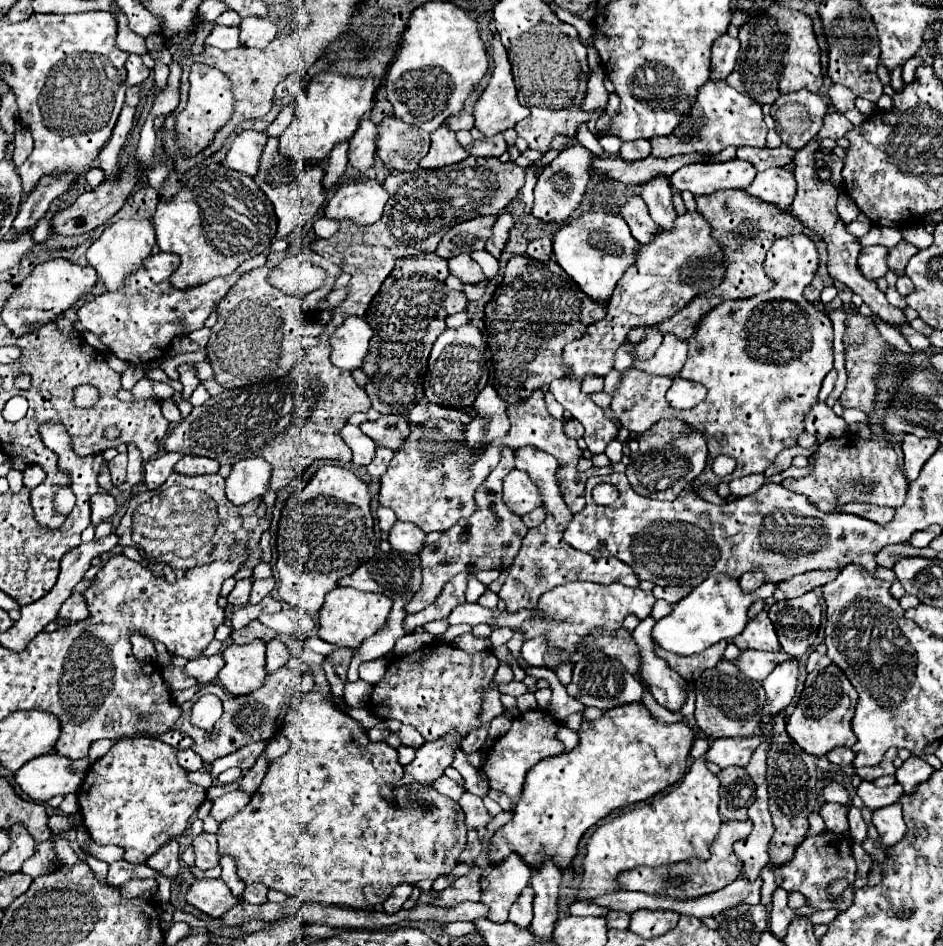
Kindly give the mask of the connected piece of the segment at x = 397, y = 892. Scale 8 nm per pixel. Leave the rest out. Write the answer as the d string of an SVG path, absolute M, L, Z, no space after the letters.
M404 883L404 885L398 885L394 891L392 891L392 895L384 901L384 911L388 913L388 915L392 915L392 913L396 913L396 911L400 911L402 909L402 905L406 903L406 899L412 895L412 885L408 885L408 883Z

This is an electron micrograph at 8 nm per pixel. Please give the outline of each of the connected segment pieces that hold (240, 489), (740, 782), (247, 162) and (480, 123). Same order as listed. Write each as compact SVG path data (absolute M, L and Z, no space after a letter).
M262 457L238 461L226 479L228 501L234 505L246 505L248 501L264 497L270 483L270 471L270 465Z
M726 767L718 775L720 779L720 815L722 821L744 821L748 807L754 801L754 785L742 767Z
M242 131L240 135L236 135L236 139L226 155L226 165L238 173L256 177L266 141L268 141L266 133Z
M494 37L492 41L492 59L494 59L494 75L488 83L488 87L484 89L484 93L480 95L480 99L474 105L474 119L476 119L476 129L482 131L486 137L494 137L496 133L502 133L506 129L512 129L518 121L522 121L524 117L528 117L530 109L522 107L518 103L516 97L516 87L514 87L514 77L510 71L510 61L506 55L504 45L500 43L498 37Z

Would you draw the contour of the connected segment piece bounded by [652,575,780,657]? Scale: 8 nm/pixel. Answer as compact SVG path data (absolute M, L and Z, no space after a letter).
M724 575L710 577L704 583L700 583L698 587L694 587L688 597L684 597L680 603L676 603L674 611L668 617L656 621L656 625L652 629L652 641L654 641L654 645L658 645L666 651L672 651L676 655L682 655L682 657L700 653L722 639L728 641L744 629L746 611L750 607L750 601L772 597L774 591L778 589L778 585L780 583L766 581L760 589L756 589L752 593L744 593L738 585L738 579L730 579Z

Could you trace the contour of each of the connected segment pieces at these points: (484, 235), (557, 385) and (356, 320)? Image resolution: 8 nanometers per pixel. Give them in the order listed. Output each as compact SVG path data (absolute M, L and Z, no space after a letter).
M482 215L482 217L474 217L470 221L464 221L464 223L452 227L436 249L438 257L450 259L454 255L484 249L486 241L492 237L492 227L494 227L496 219L498 219L496 215Z
M556 379L550 383L550 393L566 411L572 413L574 419L584 425L584 441L592 455L604 453L606 445L618 437L620 427L604 415L604 409L594 405L590 395L580 391L578 379Z
M348 317L332 335L332 363L346 371L358 369L368 355L372 335L372 327L362 317Z

